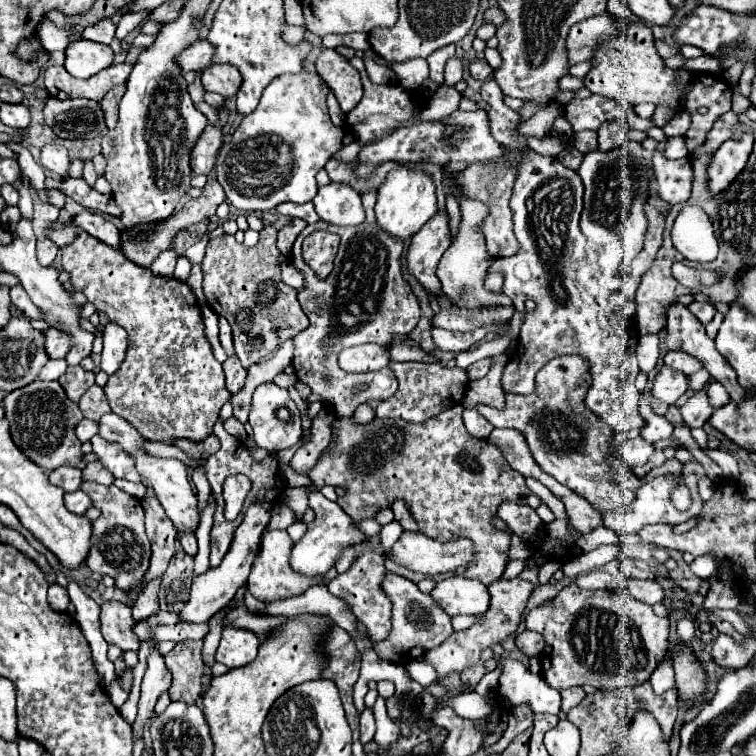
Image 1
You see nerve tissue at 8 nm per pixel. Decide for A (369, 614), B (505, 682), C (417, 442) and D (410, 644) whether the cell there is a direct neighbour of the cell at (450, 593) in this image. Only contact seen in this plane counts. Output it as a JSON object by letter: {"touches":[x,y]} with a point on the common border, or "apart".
{"A":"apart","B":"apart","C":{"touches":[477,580]},"D":{"touches":[440,605]}}

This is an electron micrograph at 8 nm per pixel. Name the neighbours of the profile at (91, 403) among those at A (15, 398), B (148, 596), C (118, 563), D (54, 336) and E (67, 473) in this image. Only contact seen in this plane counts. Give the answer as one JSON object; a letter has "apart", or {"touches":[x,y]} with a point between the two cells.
{"A":{"touches":[80,410]},"B":"apart","C":"apart","D":"apart","E":"apart"}

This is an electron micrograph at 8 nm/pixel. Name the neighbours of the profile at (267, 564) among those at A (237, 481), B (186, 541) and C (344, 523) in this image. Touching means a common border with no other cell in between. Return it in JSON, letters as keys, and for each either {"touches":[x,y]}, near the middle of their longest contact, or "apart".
{"A":"apart","B":"apart","C":{"touches":[297,570]}}

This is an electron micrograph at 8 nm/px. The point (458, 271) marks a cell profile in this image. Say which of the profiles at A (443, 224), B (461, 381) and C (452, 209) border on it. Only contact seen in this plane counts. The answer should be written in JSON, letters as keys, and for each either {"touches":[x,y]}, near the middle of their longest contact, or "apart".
{"A":{"touches":[437,265]},"B":"apart","C":{"touches":[459,210]}}

